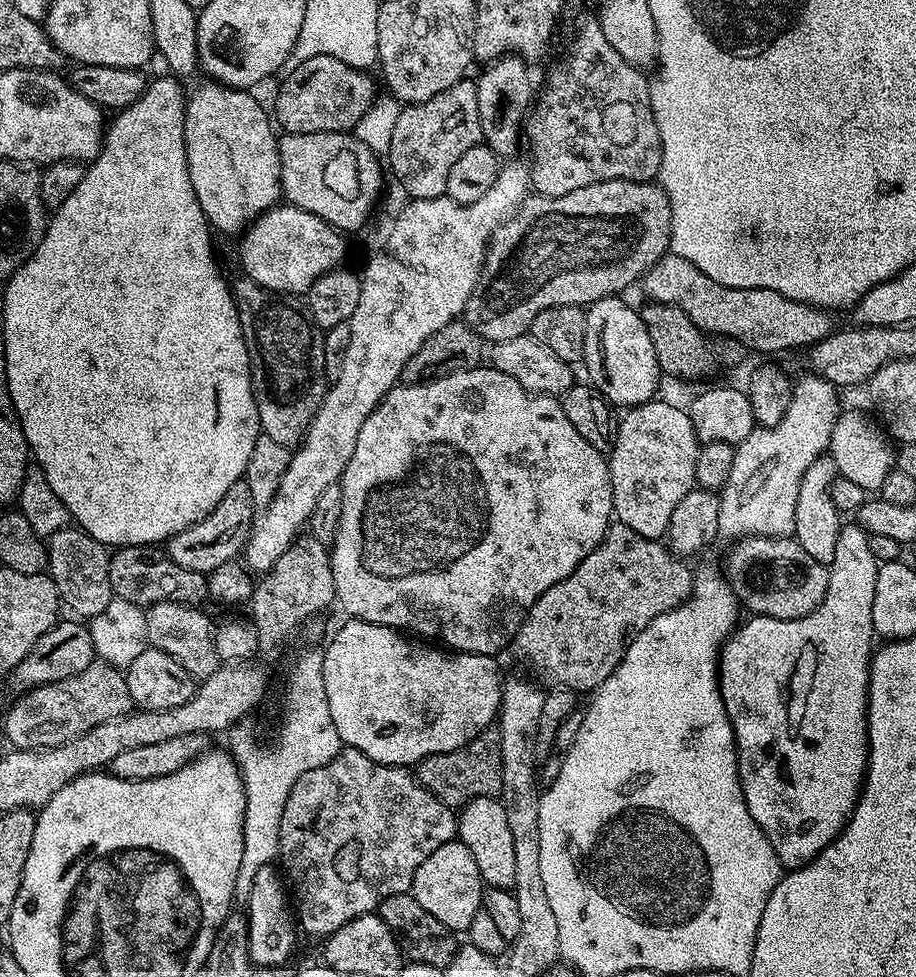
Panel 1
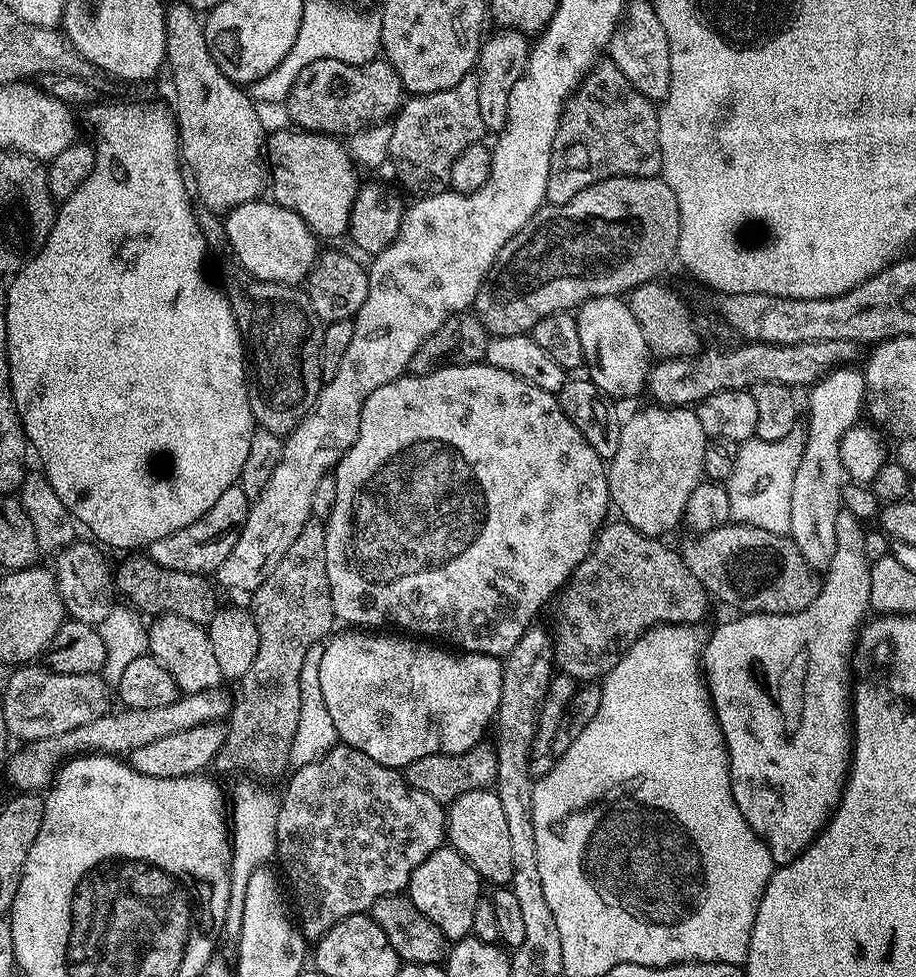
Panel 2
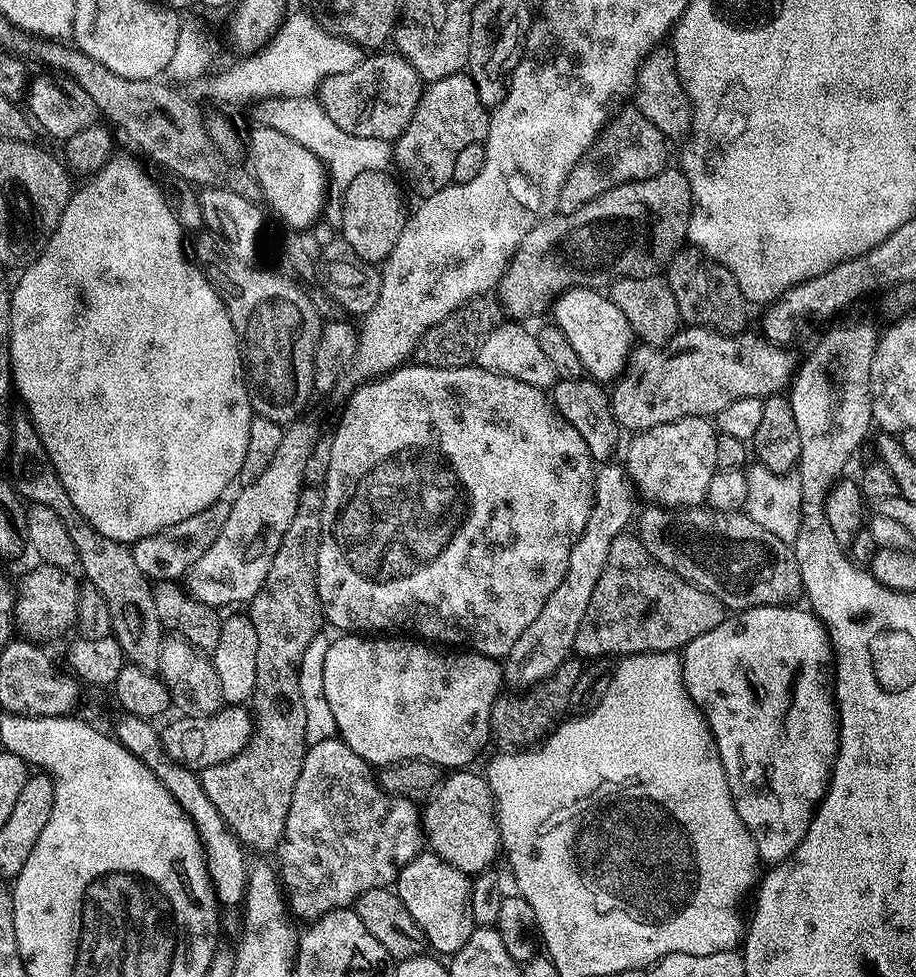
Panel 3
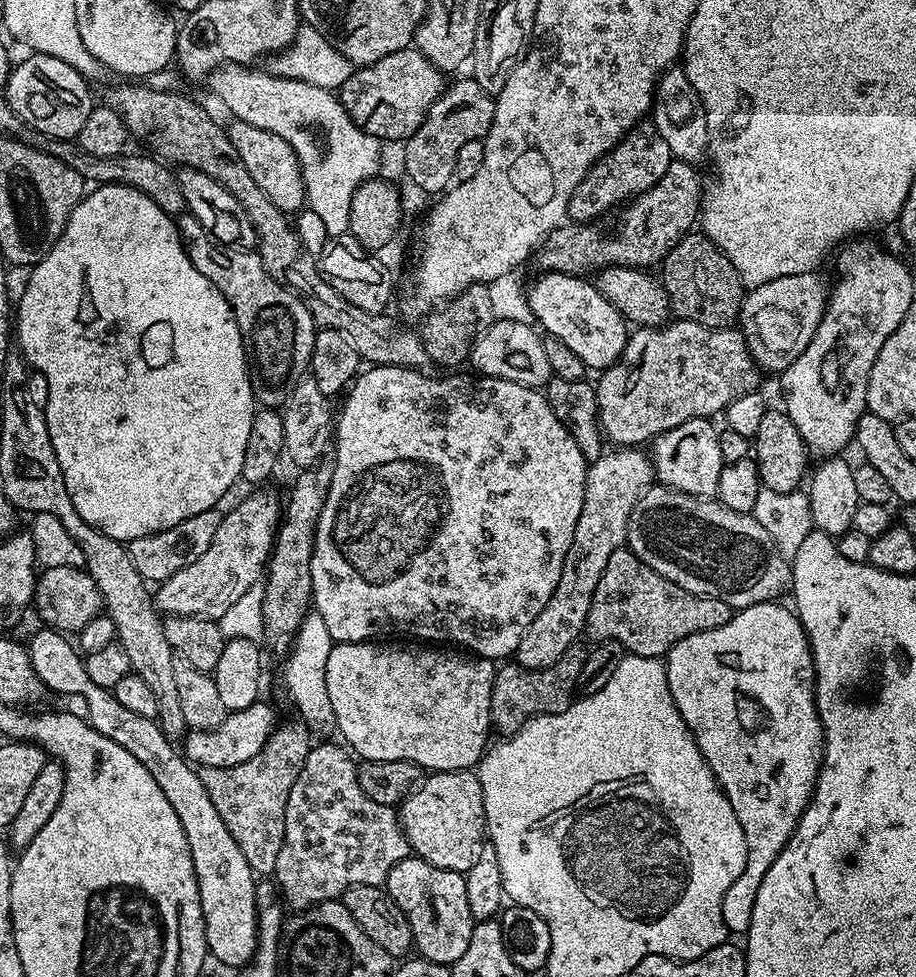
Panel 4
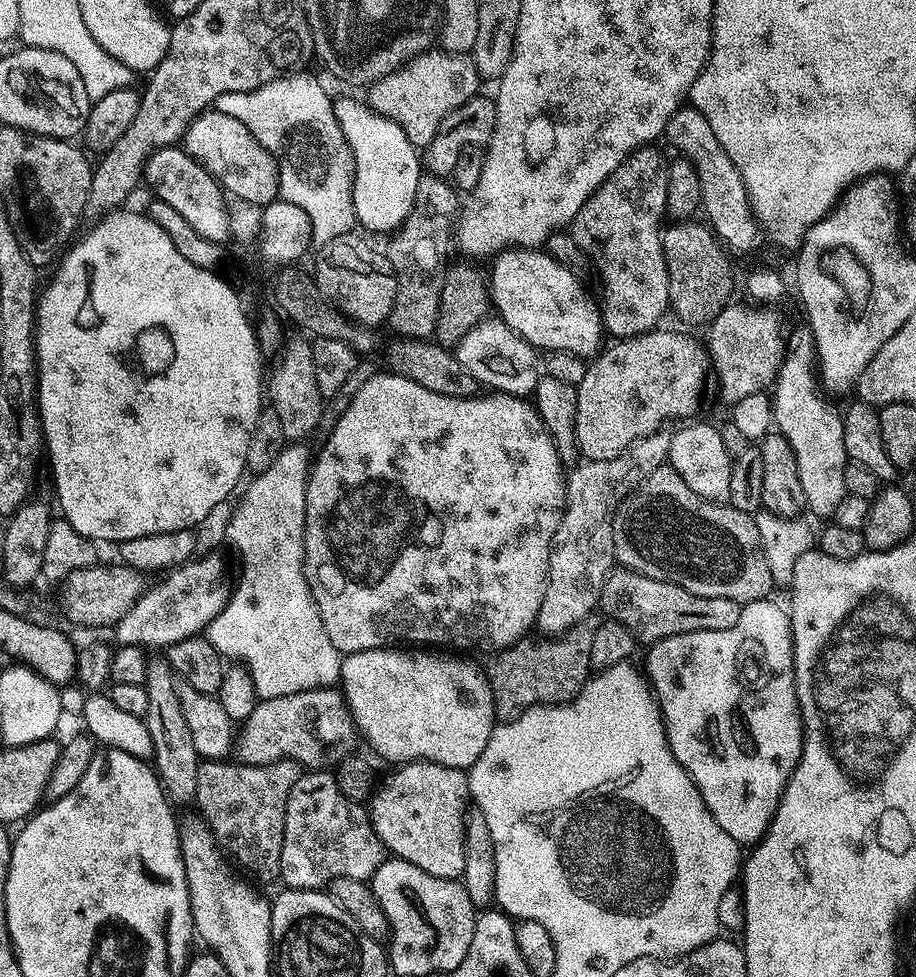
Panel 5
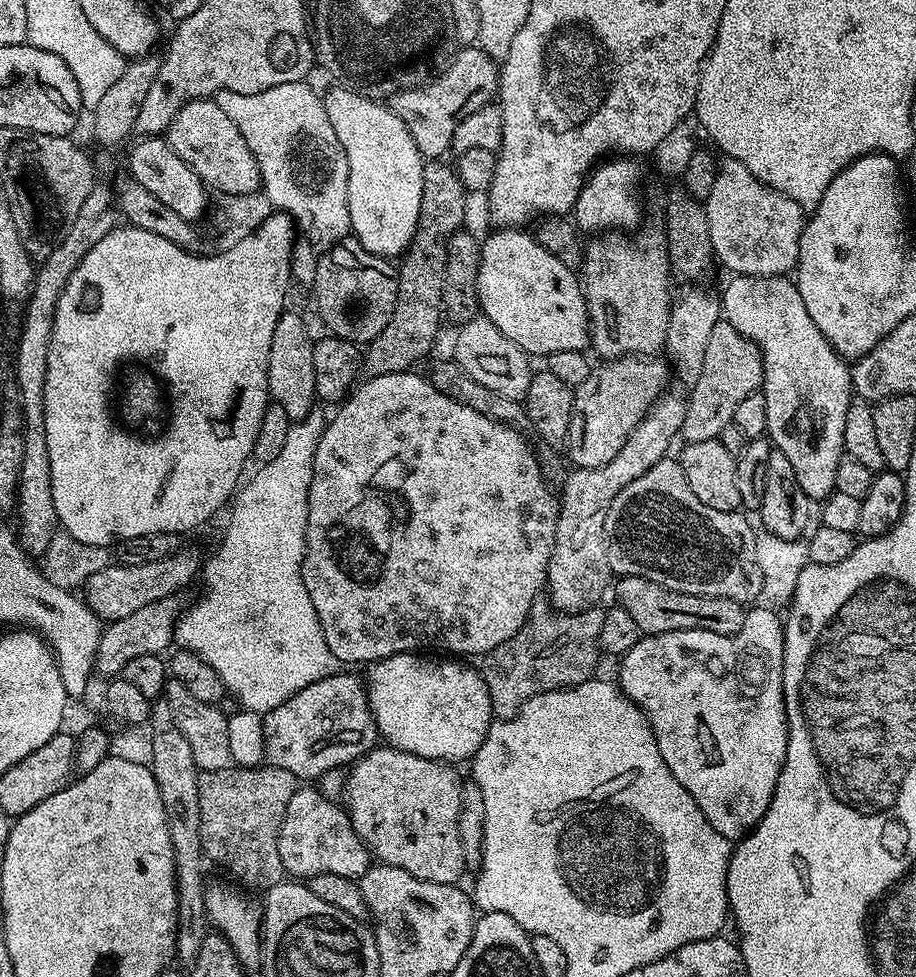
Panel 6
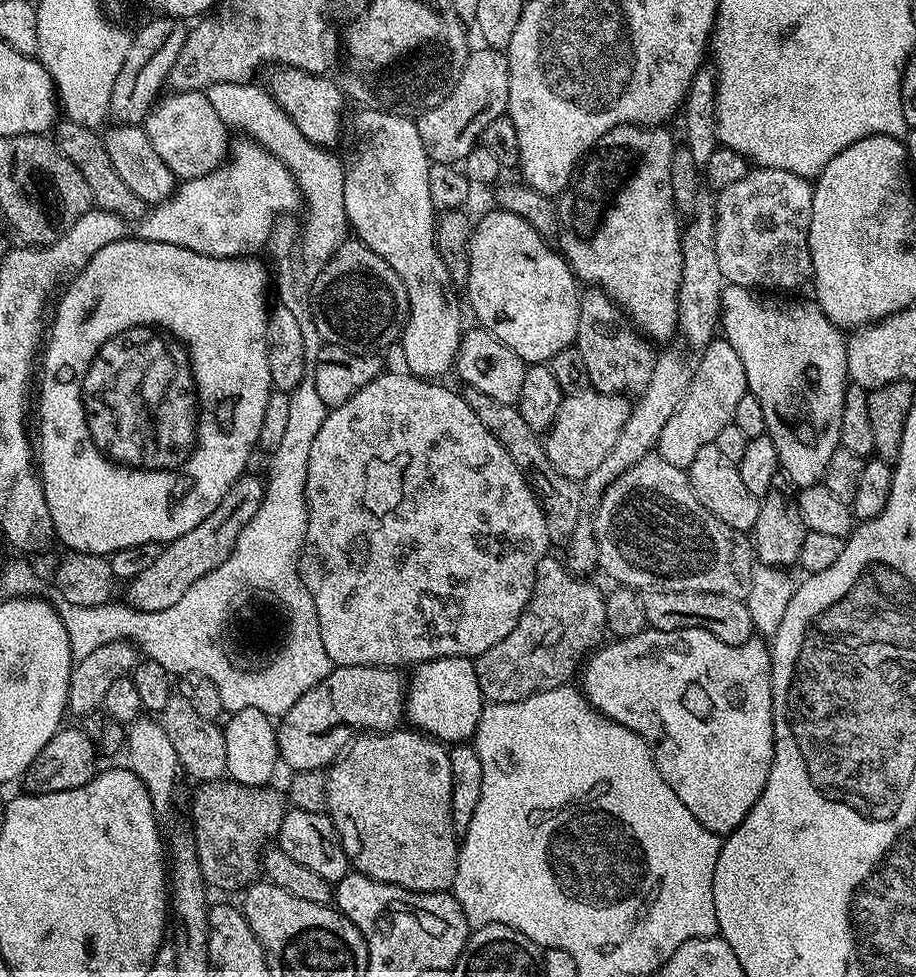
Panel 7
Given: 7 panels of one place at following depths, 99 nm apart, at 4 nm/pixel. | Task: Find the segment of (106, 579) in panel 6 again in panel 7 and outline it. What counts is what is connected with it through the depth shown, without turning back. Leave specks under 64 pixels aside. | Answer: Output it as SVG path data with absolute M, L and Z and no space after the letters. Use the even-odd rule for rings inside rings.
M251 474L239 476L234 486L230 486L226 498L218 502L218 510L214 510L214 514L210 514L206 522L198 522L198 526L194 526L194 530L189 530L187 534L182 534L182 538L163 545L158 562L153 562L147 570L142 570L142 574L127 581L126 602L130 607L143 612L166 610L174 606L174 602L179 602L182 594L186 594L186 590L190 590L190 586L194 586L194 582L198 582L202 574L218 570L218 566L222 566L222 562L230 558L238 542L238 534L242 534L246 522L250 522L250 518L254 518L254 514L258 512L258 506L262 504L264 497L264 485L265 481L261 477L259 480Z

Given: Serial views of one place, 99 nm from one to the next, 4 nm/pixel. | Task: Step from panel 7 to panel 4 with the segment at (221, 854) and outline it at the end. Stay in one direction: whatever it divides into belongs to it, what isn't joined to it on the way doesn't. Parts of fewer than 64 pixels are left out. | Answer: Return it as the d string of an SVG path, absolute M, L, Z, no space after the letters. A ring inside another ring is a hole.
M296 720L276 727L266 746L262 746L250 762L229 768L199 769L202 786L206 786L210 802L214 802L218 814L222 814L226 830L234 834L234 842L238 842L238 850L242 850L246 862L250 862L252 871L264 878L271 877L276 871L278 850L282 850L286 830L286 802L314 747L314 740L308 737L310 729L307 723Z

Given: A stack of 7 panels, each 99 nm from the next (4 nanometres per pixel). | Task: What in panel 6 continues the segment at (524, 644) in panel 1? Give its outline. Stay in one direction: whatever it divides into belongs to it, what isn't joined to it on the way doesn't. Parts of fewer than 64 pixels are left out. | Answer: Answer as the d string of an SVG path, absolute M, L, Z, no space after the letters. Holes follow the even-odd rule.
M637 576L619 577L615 581L614 592L615 588L615 603L624 608L626 614L634 618L634 622L638 622L638 630L641 634L657 636L674 630L710 630L710 634L733 636L735 632L742 630L745 605L734 602L730 598L682 594L678 590L663 588L660 584Z

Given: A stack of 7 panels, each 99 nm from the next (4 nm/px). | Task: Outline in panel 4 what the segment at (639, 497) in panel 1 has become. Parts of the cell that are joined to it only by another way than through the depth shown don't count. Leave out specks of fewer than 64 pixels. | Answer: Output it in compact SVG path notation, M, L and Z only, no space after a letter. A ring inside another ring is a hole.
M694 418L682 422L669 432L655 437L650 444L650 459L654 476L665 488L673 488L691 496L715 497L718 490L718 478L725 463L722 450L718 446L720 432L708 418Z

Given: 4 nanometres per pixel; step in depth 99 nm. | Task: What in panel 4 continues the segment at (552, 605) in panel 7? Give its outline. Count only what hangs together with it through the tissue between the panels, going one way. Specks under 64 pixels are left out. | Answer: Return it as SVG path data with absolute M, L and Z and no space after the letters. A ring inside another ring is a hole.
M580 642L570 645L566 654L554 662L554 666L546 666L542 670L523 668L515 662L501 663L496 669L490 694L492 728L500 731L500 734L511 734L530 718L565 712L577 695L578 674L582 674L582 662L586 662L588 657L588 648L582 645Z

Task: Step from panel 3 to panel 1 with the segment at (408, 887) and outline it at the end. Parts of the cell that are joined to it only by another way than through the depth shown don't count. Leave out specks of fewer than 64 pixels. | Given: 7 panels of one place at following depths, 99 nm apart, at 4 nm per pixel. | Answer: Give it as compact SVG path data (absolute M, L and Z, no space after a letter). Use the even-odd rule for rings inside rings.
M458 838L438 846L412 879L410 895L412 895L428 913L434 914L442 926L446 926L457 934L467 933L474 914L478 914L484 902L484 879L480 876L478 862L474 862L474 854L466 850L466 846Z

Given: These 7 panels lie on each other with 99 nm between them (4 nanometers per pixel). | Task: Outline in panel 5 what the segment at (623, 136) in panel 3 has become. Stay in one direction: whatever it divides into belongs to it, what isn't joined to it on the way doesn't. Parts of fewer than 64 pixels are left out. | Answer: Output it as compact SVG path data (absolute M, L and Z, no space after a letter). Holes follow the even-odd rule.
M645 146L629 154L598 186L598 190L585 202L582 210L572 219L570 235L578 247L588 255L593 265L600 267L600 276L604 282L604 304L602 300L602 319L609 337L623 338L651 332L661 323L660 320L669 311L668 295L670 278L666 274L666 258L662 225L666 220L668 207L668 166L662 153L656 146Z

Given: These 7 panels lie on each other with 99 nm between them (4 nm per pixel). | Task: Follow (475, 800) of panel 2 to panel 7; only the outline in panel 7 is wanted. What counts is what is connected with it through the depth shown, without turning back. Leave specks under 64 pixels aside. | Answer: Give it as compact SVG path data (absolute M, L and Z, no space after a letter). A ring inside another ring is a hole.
M389 730L375 734L361 734L344 749L342 755L327 769L328 807L327 815L331 816L338 830L338 838L348 856L348 863L363 876L371 880L393 884L411 892L447 892L456 877L456 858L458 855L458 836L452 827L452 775L450 774L450 758L448 748L441 741L424 735L419 730Z

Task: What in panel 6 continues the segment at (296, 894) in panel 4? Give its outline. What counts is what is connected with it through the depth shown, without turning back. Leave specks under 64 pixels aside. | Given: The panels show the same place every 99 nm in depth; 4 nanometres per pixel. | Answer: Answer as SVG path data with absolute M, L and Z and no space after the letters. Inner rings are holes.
M316 786L297 787L294 798L290 798L286 806L286 814L282 818L282 830L278 834L278 855L282 858L285 873L292 878L342 874L346 878L356 880L370 866L370 849L354 830L352 819L347 811L337 801L327 800Z

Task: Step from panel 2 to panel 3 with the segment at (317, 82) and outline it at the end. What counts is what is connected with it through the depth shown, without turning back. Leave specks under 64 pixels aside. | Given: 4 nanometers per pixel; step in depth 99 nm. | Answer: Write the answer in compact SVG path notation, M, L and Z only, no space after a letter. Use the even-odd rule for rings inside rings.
M380 50L375 54L365 55L364 61L354 67L354 70L325 77L319 84L318 99L329 118L337 126L342 126L346 134L354 134L358 138L382 138L394 142L403 134L406 126L410 126L410 118L414 118L414 110L420 101L421 91L422 81L414 66L410 66L410 62L406 62L403 56L395 51Z

